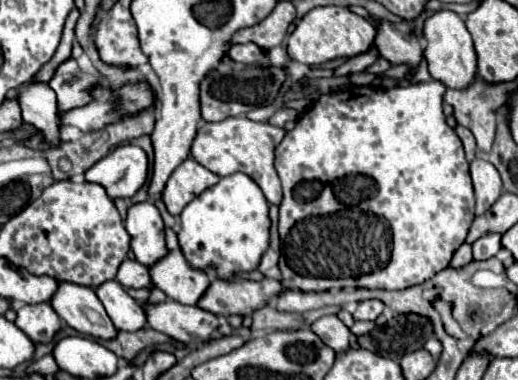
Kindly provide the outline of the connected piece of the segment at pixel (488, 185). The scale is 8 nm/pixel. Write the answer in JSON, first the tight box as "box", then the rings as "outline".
{"box":[470,159,502,215],"outline":[[[474,159],[470,163],[470,175],[476,195],[476,215],[482,215],[502,195],[502,179],[496,167],[484,159]]]}

